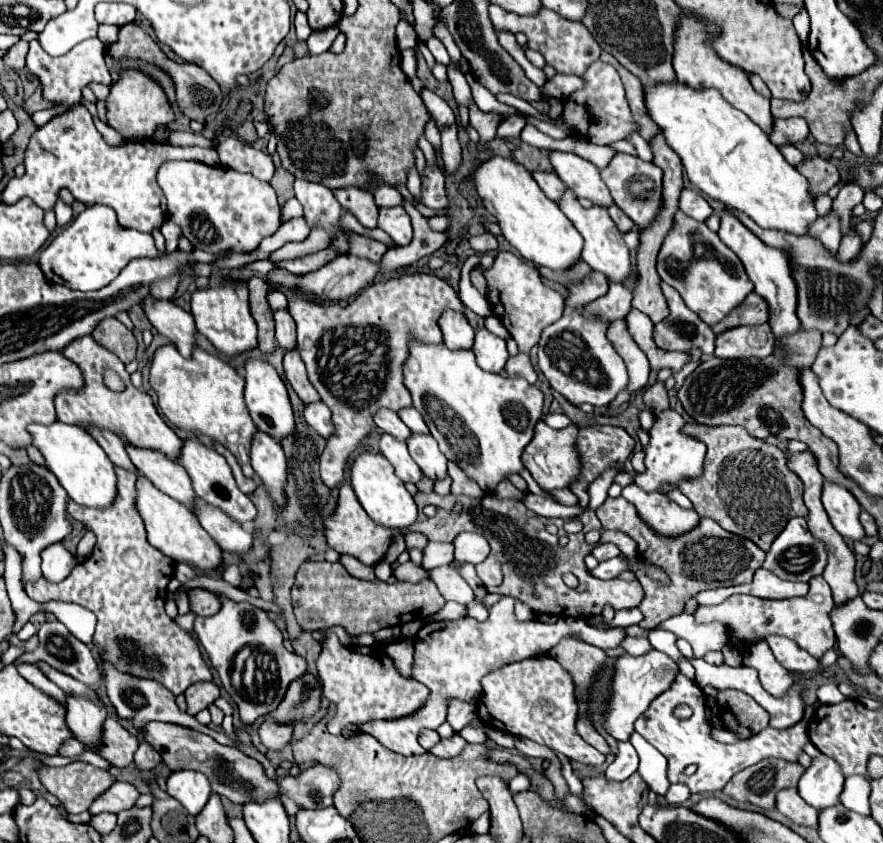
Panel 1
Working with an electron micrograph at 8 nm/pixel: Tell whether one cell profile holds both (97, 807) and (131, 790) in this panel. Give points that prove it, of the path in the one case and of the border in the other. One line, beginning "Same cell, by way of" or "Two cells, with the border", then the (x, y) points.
Same cell, by way of (120, 805)

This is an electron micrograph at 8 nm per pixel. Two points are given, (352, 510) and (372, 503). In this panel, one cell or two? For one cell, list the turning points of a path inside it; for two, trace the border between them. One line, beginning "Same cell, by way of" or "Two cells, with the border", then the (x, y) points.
Two cells, with the border (351, 484), (357, 499), (362, 504), (362, 508), (368, 514), (369, 519), (372, 519), (373, 523), (376, 523), (378, 526), (394, 532)

